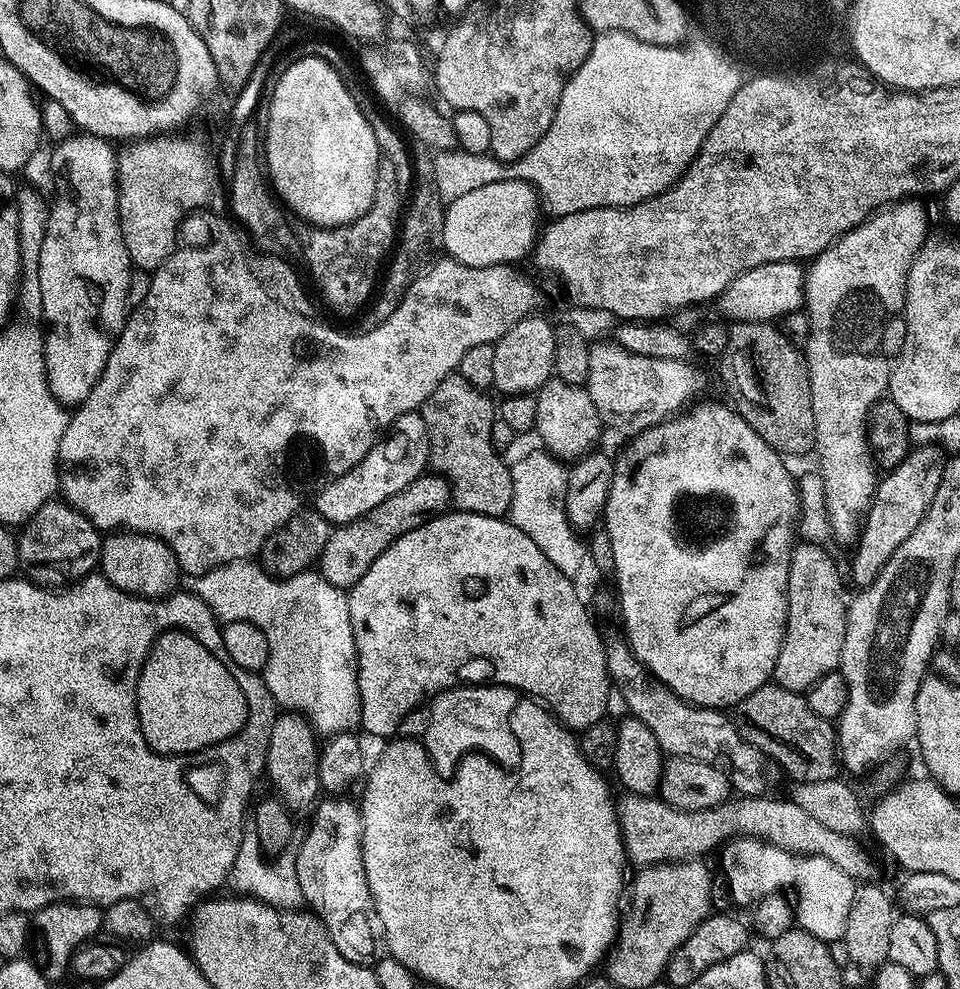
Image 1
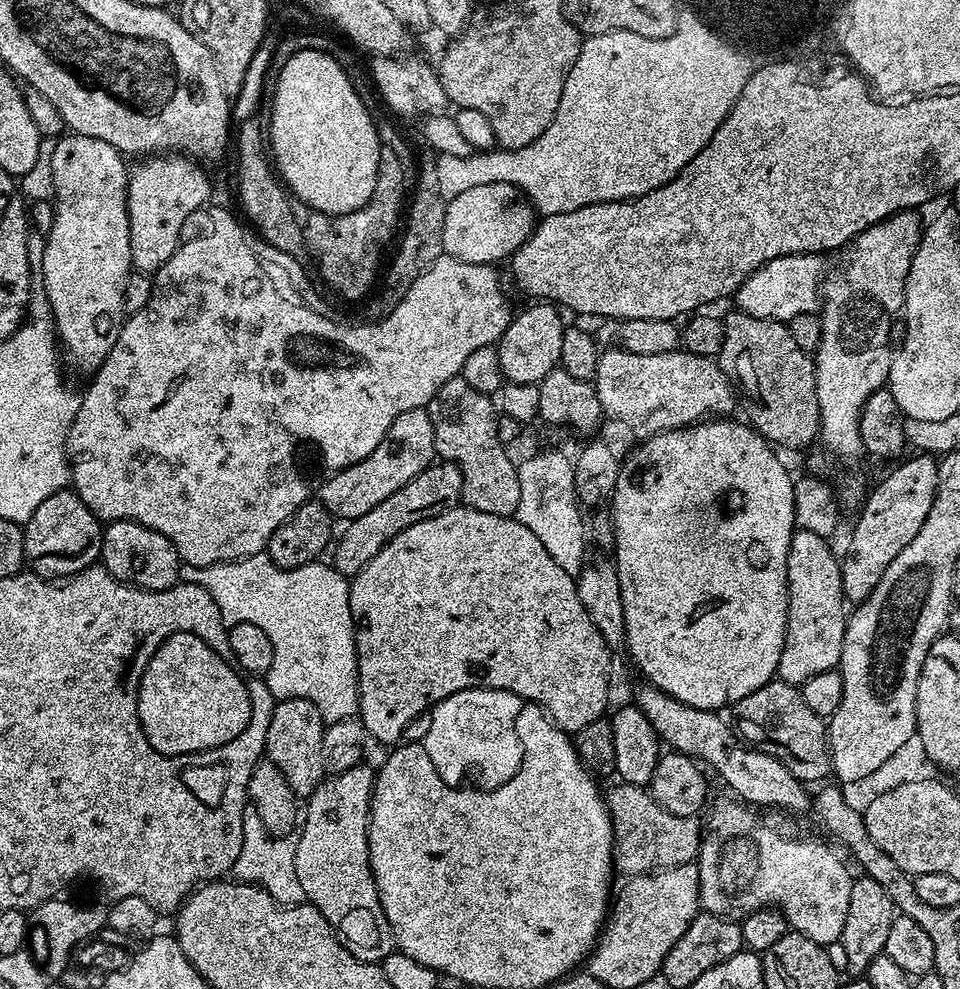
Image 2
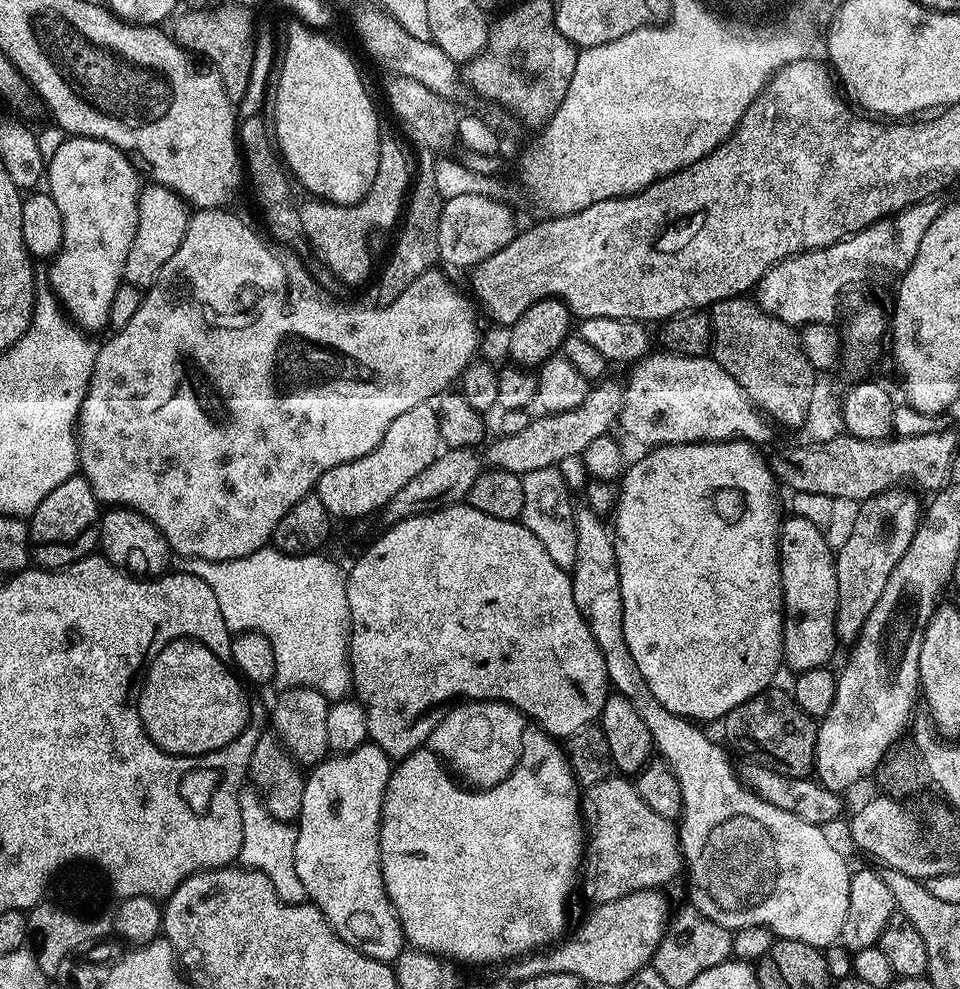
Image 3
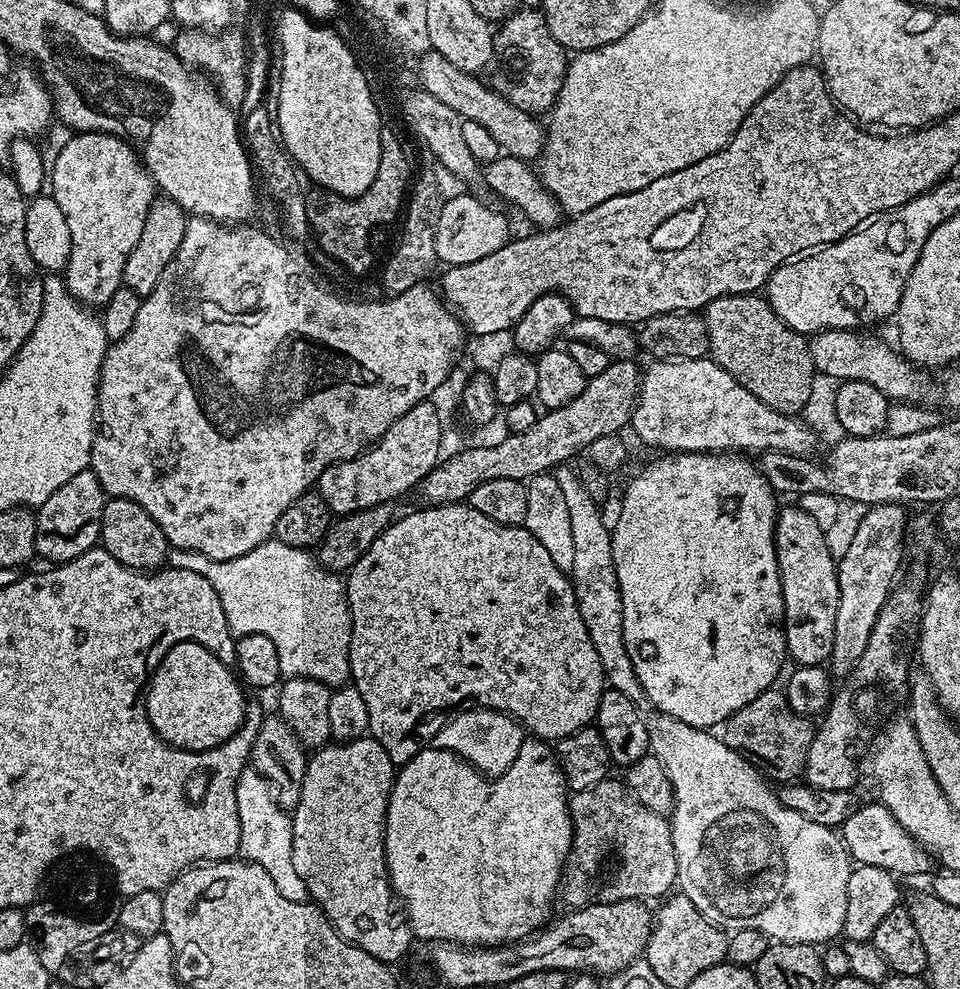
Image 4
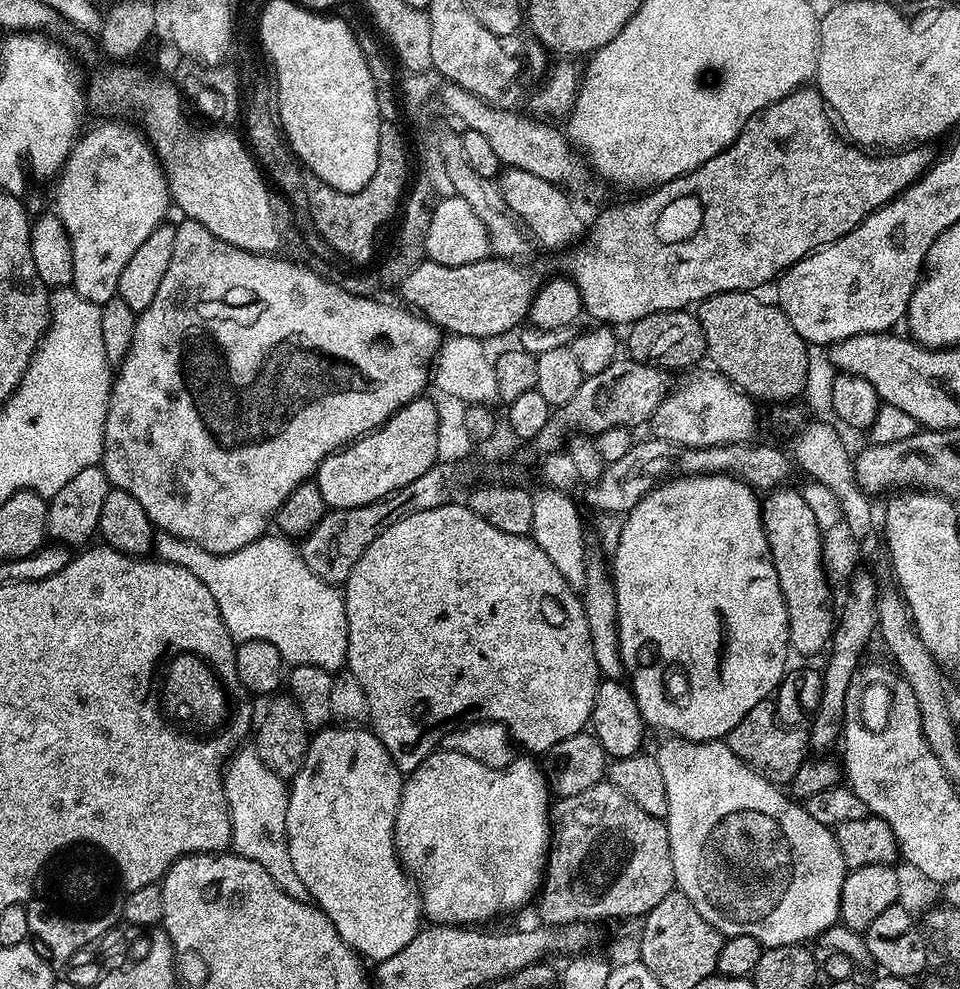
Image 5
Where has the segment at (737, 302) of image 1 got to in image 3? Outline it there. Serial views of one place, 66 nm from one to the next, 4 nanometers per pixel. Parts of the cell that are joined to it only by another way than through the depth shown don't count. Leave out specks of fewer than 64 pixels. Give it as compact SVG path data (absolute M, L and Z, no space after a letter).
M932 202L914 204L885 219L874 222L829 248L799 252L768 269L754 289L754 299L762 311L793 326L810 323L831 325L838 316L838 301L846 282L856 282L867 268L909 268L918 254L926 226L934 222L938 208Z

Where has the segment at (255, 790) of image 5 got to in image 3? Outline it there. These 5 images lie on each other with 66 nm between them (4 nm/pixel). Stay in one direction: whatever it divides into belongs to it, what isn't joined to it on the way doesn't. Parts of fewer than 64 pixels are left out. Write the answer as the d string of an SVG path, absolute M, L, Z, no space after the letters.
M252 790L241 791L240 809L242 810L242 850L239 863L254 872L266 874L266 878L270 878L270 886L274 886L278 898L284 903L305 903L308 895L302 886L302 878L298 878L298 870L294 866L295 827L291 823L271 816L266 810L264 801Z

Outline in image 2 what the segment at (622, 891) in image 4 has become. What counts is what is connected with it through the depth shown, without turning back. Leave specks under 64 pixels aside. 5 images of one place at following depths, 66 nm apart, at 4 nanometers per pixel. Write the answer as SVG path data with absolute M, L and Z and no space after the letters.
M616 782L609 792L607 789L606 803L612 815L614 864L619 871L621 868L628 872L629 877L661 868L688 866L699 857L702 831L696 816L670 814L670 810L658 806L651 791L623 782Z

